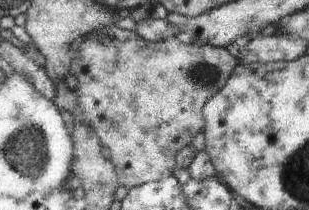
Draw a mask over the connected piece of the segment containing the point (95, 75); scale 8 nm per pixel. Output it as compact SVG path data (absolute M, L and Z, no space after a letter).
M117 26L99 30L102 33L97 38L81 44L72 65L72 73L78 79L80 116L97 130L110 155L114 156L120 185L132 189L146 183L168 180L179 167L180 151L193 144L195 137L205 131L207 122L204 109L208 101L228 84L236 72L238 59L227 46L185 44L177 36L154 42L135 30Z

